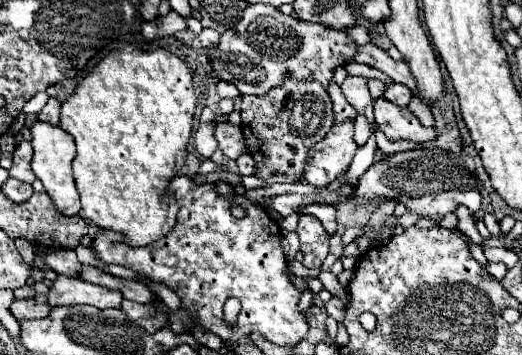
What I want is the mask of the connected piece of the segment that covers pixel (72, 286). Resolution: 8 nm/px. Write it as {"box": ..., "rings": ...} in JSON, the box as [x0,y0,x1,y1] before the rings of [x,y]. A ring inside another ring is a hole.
{"box":[47,276,123,308],"rings":[[[57,276],[57,280],[53,282],[47,294],[47,304],[51,308],[59,304],[67,304],[67,306],[91,304],[97,308],[119,308],[121,300],[123,296],[117,290],[101,288],[69,276]]]}

